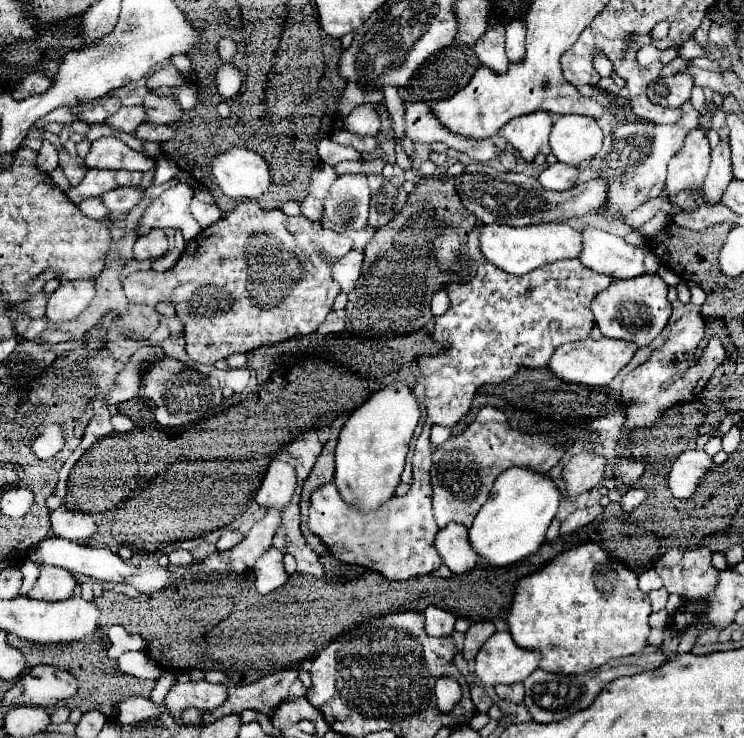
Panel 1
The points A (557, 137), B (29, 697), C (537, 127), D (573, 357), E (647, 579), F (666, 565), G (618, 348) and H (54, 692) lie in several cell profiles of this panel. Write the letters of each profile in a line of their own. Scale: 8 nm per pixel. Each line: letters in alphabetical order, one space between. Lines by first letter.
A
B H
C
D G
E
F

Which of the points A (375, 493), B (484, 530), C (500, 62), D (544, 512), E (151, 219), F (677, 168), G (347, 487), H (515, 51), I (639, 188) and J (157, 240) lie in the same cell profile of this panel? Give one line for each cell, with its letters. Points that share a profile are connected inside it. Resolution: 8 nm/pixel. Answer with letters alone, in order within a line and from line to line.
A G
B D
C
E
F
H
I
J

